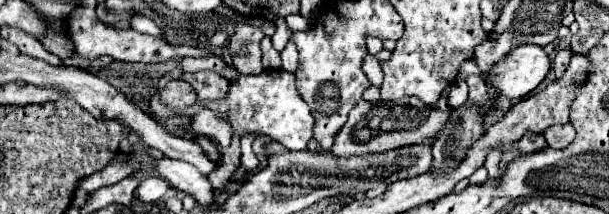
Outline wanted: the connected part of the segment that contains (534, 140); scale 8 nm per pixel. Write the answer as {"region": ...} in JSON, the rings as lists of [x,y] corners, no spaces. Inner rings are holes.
{"region":[[[527,131],[527,133],[519,139],[517,147],[519,147],[519,153],[521,153],[521,155],[527,155],[527,153],[533,153],[533,151],[545,149],[545,147],[547,147],[547,141],[545,141],[545,137],[543,137],[541,133]]]}

